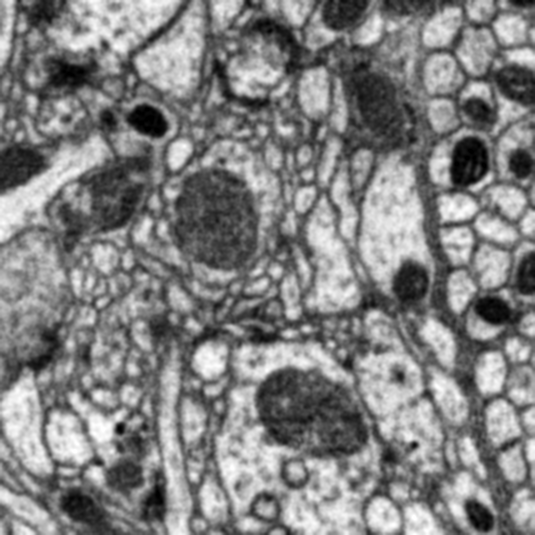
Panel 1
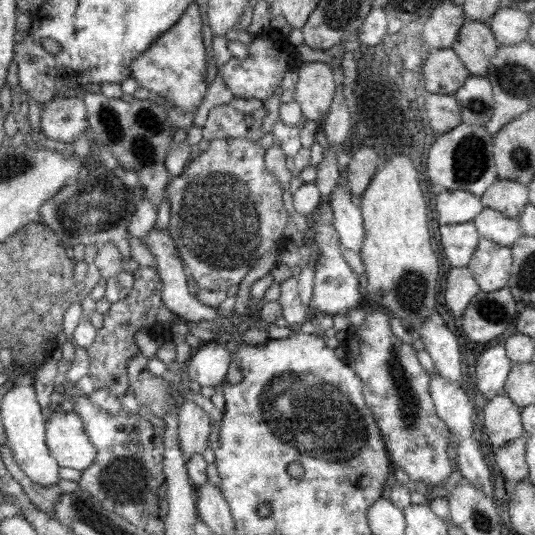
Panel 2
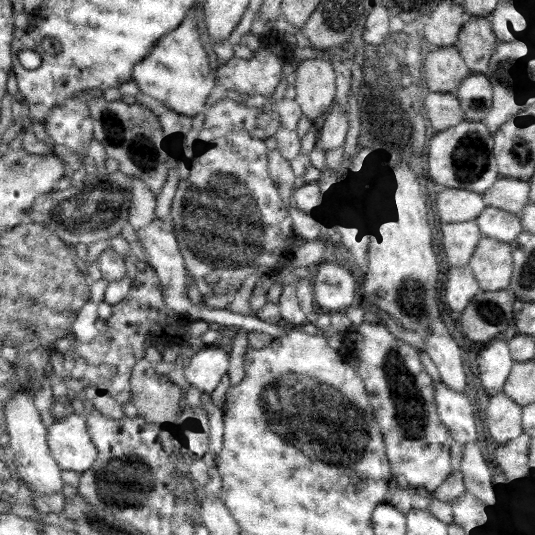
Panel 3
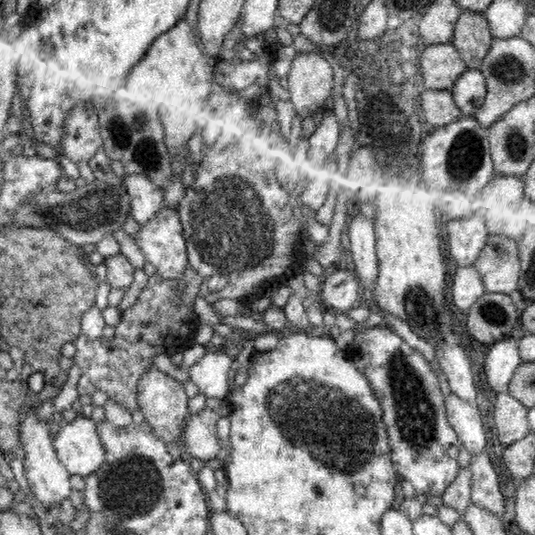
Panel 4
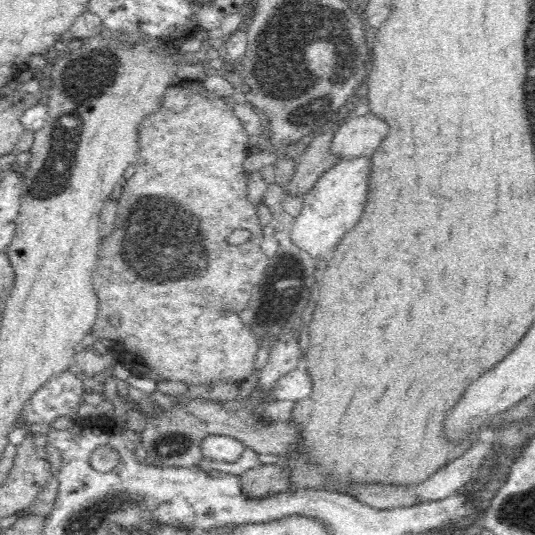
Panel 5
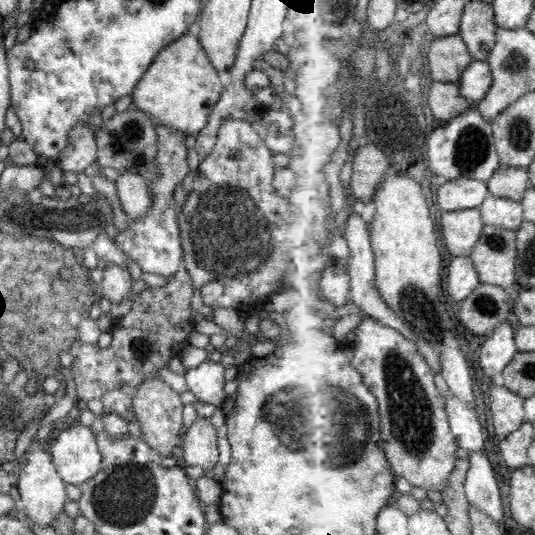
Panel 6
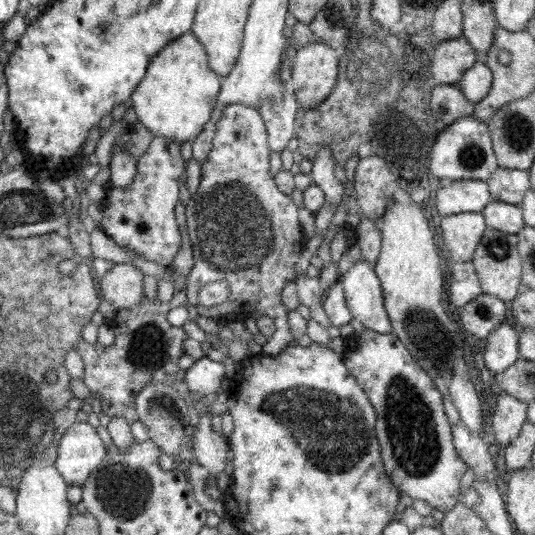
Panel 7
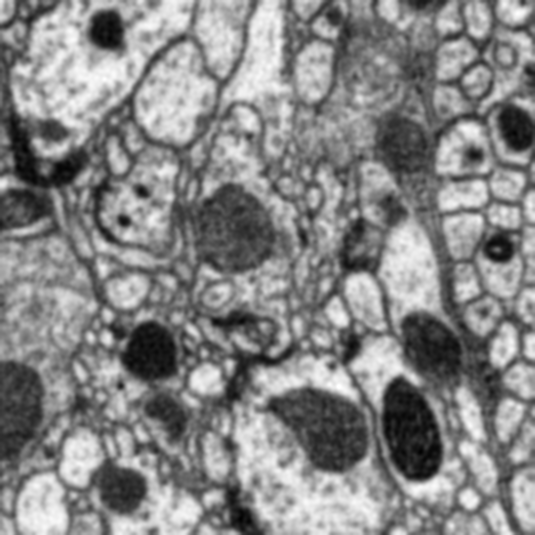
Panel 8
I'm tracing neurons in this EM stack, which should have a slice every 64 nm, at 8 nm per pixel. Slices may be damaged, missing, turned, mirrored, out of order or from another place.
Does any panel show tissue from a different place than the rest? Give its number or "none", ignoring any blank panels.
5

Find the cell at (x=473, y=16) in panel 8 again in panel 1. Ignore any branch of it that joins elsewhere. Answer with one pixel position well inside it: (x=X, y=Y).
(x=478, y=47)

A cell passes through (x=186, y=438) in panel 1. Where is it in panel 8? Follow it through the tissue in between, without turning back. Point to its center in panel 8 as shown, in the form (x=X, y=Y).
(x=216, y=463)

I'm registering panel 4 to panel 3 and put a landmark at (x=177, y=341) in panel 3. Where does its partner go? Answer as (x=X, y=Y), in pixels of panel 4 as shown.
(x=183, y=342)

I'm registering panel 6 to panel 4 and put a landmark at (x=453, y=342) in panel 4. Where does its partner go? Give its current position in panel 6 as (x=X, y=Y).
(x=447, y=334)

